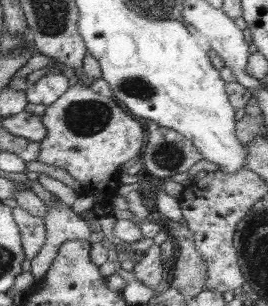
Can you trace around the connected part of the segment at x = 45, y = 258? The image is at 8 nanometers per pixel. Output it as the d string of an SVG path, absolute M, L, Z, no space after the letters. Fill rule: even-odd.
M58 199L54 205L49 205L45 215L45 224L47 227L47 242L38 256L31 260L30 271L35 279L45 277L52 264L54 264L55 258L59 255L60 248L67 241L86 240L90 242L90 233L92 233L91 226L84 220L83 216L74 213L71 206Z

